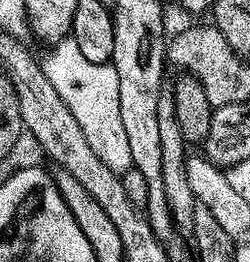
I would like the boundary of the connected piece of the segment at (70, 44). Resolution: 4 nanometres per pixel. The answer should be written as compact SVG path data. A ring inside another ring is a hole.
M71 38L59 41L55 47L48 57L43 57L44 73L46 78L50 78L50 86L58 90L62 102L70 106L70 114L78 118L78 126L82 126L86 142L90 142L90 147L95 152L100 152L101 149L105 153L112 152L119 144L121 149L127 150L130 138L123 136L120 131L122 110L118 104L118 70L111 62L90 62L90 58L86 58L86 54L78 50L78 42Z

